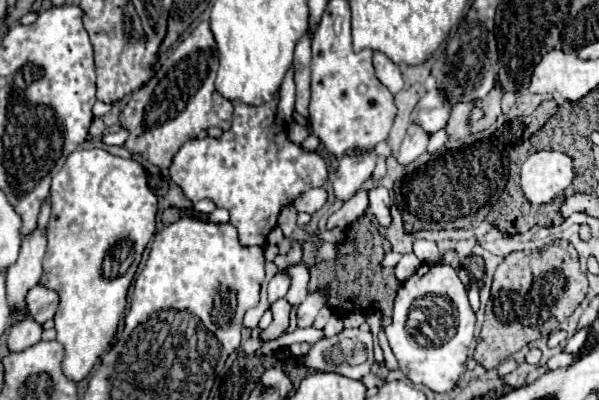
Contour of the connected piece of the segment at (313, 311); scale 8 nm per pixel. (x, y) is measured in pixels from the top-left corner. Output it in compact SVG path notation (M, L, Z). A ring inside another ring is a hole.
M316 292L316 294L308 294L308 298L298 306L298 328L310 328L320 312L320 308L324 306L326 302L326 296L322 292Z

